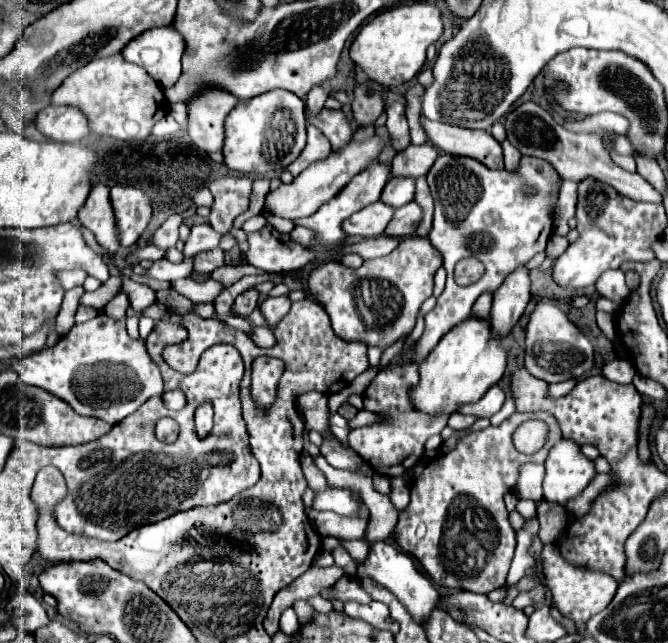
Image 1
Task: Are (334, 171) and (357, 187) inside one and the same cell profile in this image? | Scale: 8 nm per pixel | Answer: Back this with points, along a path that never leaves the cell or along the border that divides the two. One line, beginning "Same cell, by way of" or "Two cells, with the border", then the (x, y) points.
Two cells, with the border (306, 218), (317, 212), (322, 204), (334, 198), (356, 174), (363, 172), (364, 168), (368, 167), (368, 164), (373, 163), (375, 159), (382, 158)

